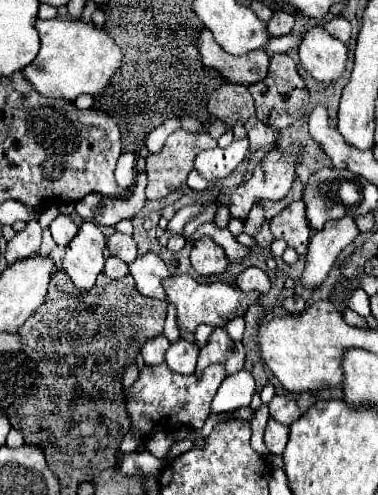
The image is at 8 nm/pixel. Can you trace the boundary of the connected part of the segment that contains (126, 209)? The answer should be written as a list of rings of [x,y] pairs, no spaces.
[[[140,174],[134,186],[130,188],[130,196],[110,198],[102,194],[88,194],[76,202],[76,214],[84,220],[92,220],[98,226],[114,226],[124,218],[132,218],[138,214],[146,202],[144,196],[146,174]]]

